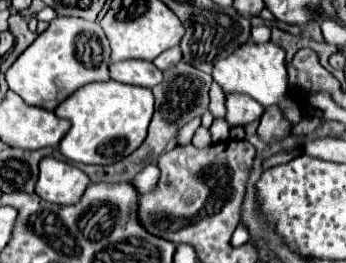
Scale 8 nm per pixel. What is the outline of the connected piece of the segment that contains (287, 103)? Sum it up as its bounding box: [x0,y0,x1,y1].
[212,41,302,126]

